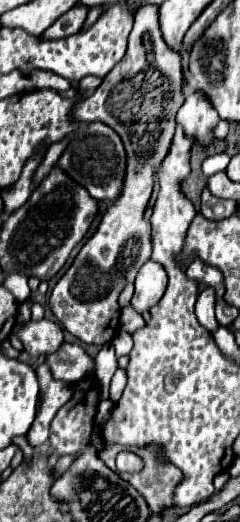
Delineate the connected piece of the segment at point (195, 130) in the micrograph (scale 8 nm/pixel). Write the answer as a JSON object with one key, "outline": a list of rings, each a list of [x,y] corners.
{"outline":[[[190,91],[178,109],[176,121],[184,127],[186,135],[192,135],[196,141],[208,145],[212,141],[212,129],[220,121],[214,107],[210,107],[210,99],[202,95],[202,91]]]}

